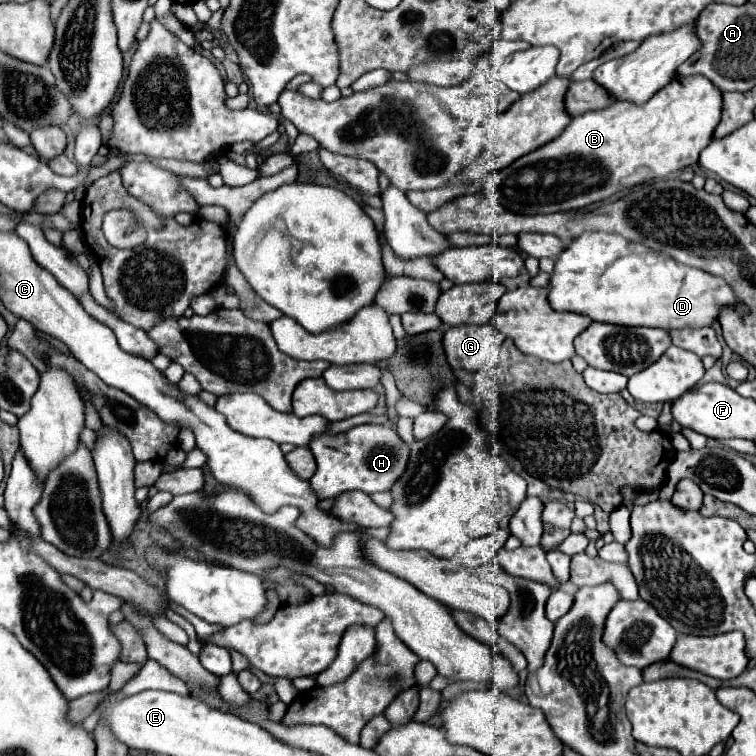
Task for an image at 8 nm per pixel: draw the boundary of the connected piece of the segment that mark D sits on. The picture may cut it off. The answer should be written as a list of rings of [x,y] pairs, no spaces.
[[[582,232],[576,240],[572,240],[564,252],[560,252],[560,256],[556,256],[556,264],[554,264],[554,274],[549,280],[549,285],[544,287],[548,290],[548,302],[554,310],[568,310],[568,312],[578,312],[584,316],[590,316],[596,322],[608,322],[608,324],[620,324],[620,326],[648,326],[648,328],[702,328],[702,326],[712,326],[712,322],[718,318],[718,306],[720,304],[728,304],[734,300],[732,288],[718,276],[712,276],[704,270],[692,268],[692,266],[684,266],[680,262],[674,262],[670,256],[664,256],[660,252],[654,252],[650,248],[642,248],[642,244],[636,242],[628,242],[624,236],[620,234],[606,234],[606,232]]]

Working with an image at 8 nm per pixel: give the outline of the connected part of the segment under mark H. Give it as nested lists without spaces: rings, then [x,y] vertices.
[[[362,424],[344,434],[316,434],[308,448],[318,464],[308,484],[320,500],[336,498],[346,490],[362,490],[366,494],[390,490],[406,470],[410,456],[410,446],[390,426],[380,424]]]

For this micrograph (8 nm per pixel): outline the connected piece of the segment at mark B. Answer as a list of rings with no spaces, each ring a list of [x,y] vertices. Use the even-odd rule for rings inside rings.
[[[676,76],[668,86],[656,92],[644,104],[614,102],[598,112],[584,112],[568,124],[568,128],[544,144],[542,148],[522,156],[512,166],[490,174],[480,192],[488,198],[498,200],[506,210],[516,214],[550,214],[564,210],[578,210],[588,204],[606,200],[616,192],[632,190],[634,186],[664,178],[672,172],[684,170],[698,162],[700,152],[710,144],[712,132],[716,130],[722,114],[722,90],[718,90],[706,76]]]

